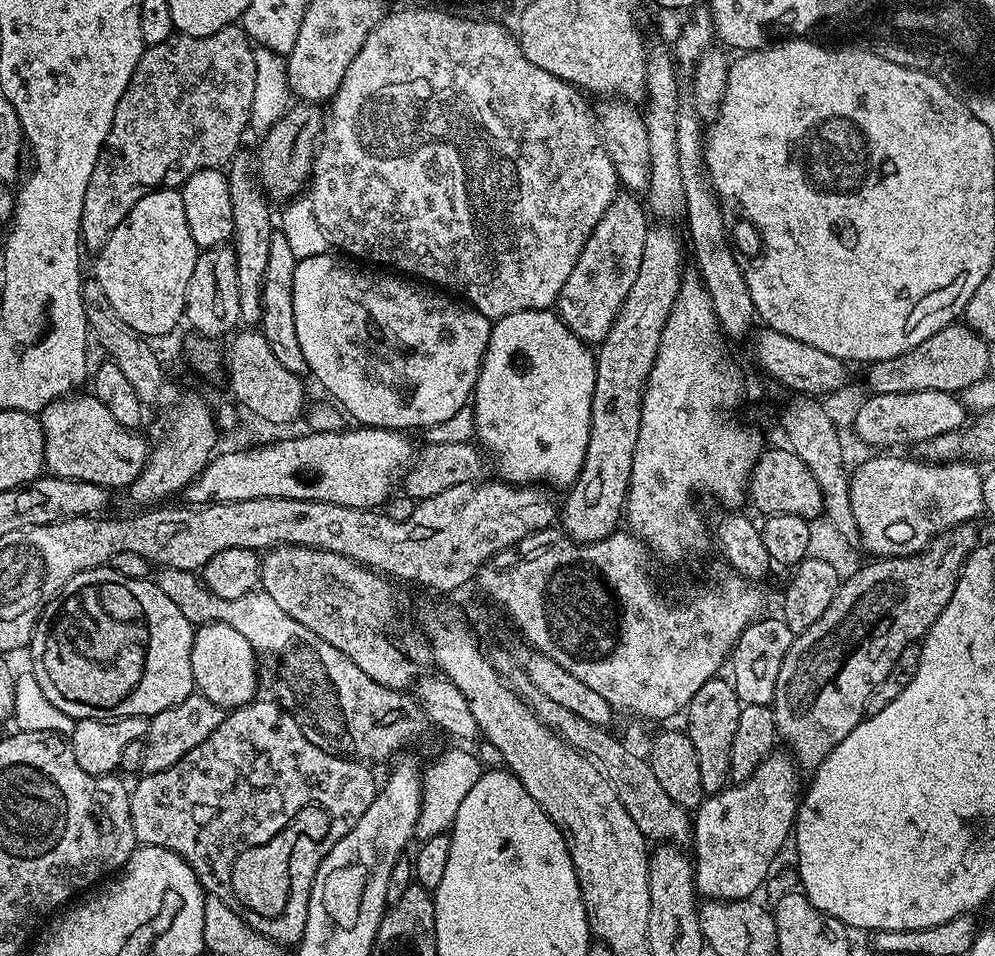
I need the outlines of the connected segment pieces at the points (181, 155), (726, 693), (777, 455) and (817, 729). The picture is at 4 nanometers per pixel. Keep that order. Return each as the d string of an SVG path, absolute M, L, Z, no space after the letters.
M229 26L205 36L173 34L166 42L149 44L130 78L130 86L114 110L110 134L98 154L86 202L82 202L80 238L85 249L98 250L126 218L126 214L149 190L179 189L190 174L207 168L223 169L241 151L240 139L249 131L254 106L254 54L256 48L240 26Z
M720 679L707 680L702 690L694 694L686 709L686 731L690 742L694 742L694 751L698 753L698 771L702 777L702 790L705 794L720 792L729 787L730 746L734 746L734 733L738 731L738 714L742 707L731 679Z
M788 446L771 448L760 453L752 471L752 479L748 482L750 504L752 500L753 506L764 518L778 514L794 514L806 521L812 521L819 517L824 510L822 490L806 464Z
M960 524L949 532L941 532L929 547L914 556L890 556L861 563L858 572L841 583L834 602L830 602L830 610L826 610L810 630L793 639L786 658L782 658L782 670L778 670L778 686L770 707L777 737L792 747L790 755L805 773L815 772L834 746L860 725L865 717L864 707L866 698L870 698L870 690L890 674L890 666L898 662L898 654L902 654L906 646L923 641L938 614L946 610L946 602L950 602L954 594L960 570L972 549L977 547L974 529L972 524Z

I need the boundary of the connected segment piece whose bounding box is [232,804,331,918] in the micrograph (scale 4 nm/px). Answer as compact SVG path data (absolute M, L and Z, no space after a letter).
M311 804L298 814L270 842L262 842L262 846L250 846L250 850L240 852L232 867L232 889L236 895L236 903L241 909L249 908L252 916L278 917L283 914L290 896L291 882L294 877L294 857L300 840L329 839L331 816L319 804Z

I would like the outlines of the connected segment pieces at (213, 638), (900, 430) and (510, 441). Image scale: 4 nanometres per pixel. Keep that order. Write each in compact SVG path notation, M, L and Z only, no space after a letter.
M215 622L199 625L192 633L190 666L195 691L201 696L210 698L210 702L214 702L219 708L225 710L241 708L243 704L251 704L257 699L256 655L250 642L246 642L246 638L242 638L242 634L238 634L234 626Z
M922 390L914 394L869 395L856 412L856 436L864 444L877 444L880 450L896 450L899 444L915 446L938 434L959 432L965 427L963 399L951 392Z
M543 308L522 310L506 314L493 323L470 407L476 415L475 439L489 453L492 451L496 455L496 468L500 471L501 481L517 486L575 484L590 442L595 382L596 358L593 349L578 339L555 311Z

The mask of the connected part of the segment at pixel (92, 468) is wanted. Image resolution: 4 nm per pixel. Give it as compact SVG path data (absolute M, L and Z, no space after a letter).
M84 394L50 402L38 413L44 431L44 467L58 478L92 482L109 490L127 489L148 461L148 441L139 431L123 428L96 396L80 395Z

